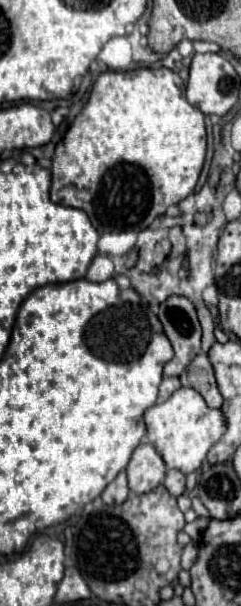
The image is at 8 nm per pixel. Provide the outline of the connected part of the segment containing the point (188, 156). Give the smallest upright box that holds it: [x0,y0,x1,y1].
[51,67,207,233]

